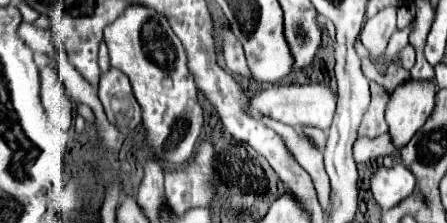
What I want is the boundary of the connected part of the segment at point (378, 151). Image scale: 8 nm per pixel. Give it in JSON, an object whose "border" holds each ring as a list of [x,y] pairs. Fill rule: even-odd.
{"border":[[[358,136],[354,142],[354,160],[360,162],[368,162],[368,160],[376,160],[382,158],[386,154],[392,154],[396,160],[400,160],[400,152],[396,152],[392,148],[390,136],[378,136],[378,138],[368,138],[368,136]]]}

